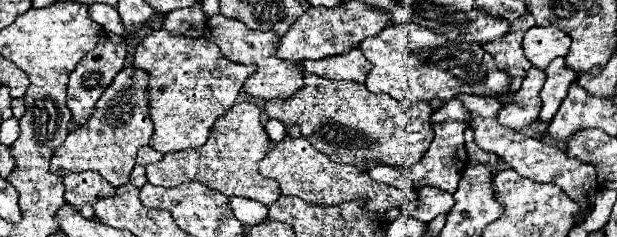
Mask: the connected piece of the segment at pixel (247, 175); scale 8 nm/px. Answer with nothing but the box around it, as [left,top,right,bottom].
[146,101,280,207]

